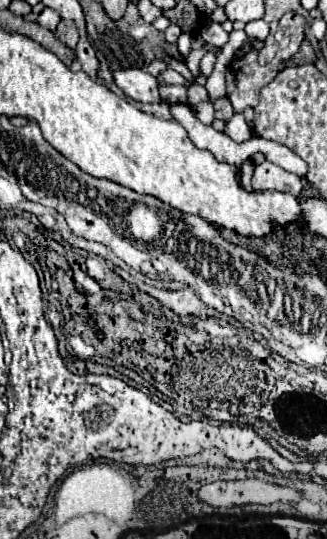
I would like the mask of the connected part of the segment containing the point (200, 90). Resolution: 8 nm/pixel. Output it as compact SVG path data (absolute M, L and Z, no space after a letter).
M190 85L190 89L188 89L188 103L190 105L198 105L200 101L210 101L206 87L204 85Z

